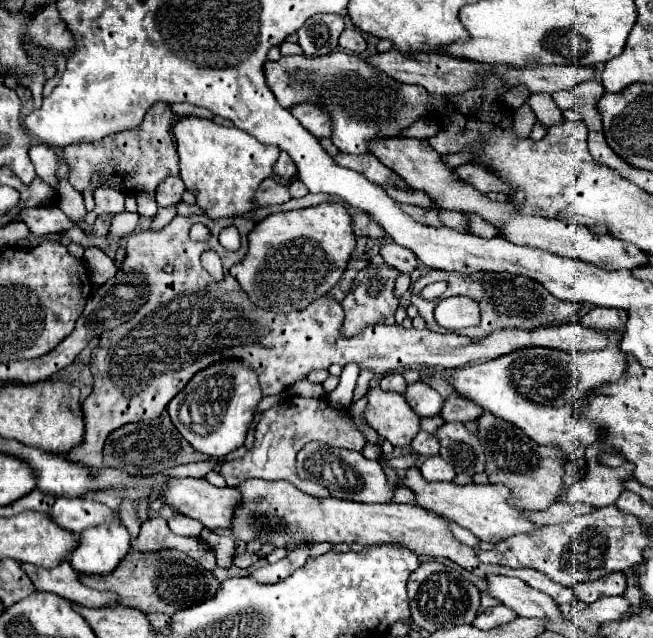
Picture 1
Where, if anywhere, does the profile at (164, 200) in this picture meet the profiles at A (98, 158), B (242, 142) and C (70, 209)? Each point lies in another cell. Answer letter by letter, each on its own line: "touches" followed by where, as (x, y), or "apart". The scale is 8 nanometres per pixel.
A: touches (162, 180)
B: touches (182, 181)
C: apart

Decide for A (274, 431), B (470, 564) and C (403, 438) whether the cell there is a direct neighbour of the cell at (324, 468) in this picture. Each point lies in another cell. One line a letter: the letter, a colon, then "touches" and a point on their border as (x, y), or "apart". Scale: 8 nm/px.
A: touches (325, 444)
B: touches (357, 501)
C: apart

